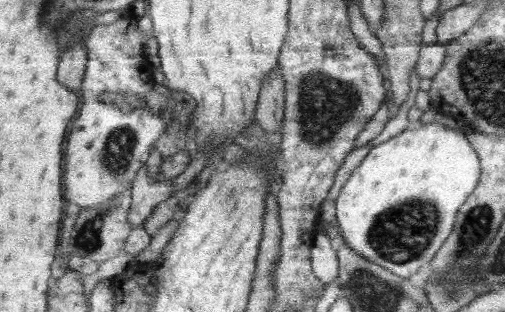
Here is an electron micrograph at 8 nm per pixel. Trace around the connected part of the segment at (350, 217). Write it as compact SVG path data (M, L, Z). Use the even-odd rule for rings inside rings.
M417 121L395 137L374 146L349 178L336 202L337 220L348 245L401 278L409 278L421 264L429 262L451 232L455 212L471 194L480 177L480 162L467 142L462 132L447 129L439 123L420 124Z

